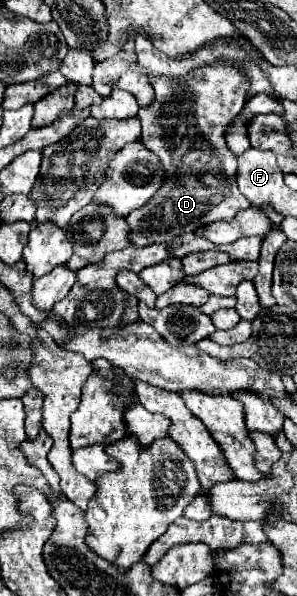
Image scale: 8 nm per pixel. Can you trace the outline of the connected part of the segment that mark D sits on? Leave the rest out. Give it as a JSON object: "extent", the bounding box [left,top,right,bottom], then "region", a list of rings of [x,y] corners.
{"extent":[126,60,250,246],"region":[[[216,60],[214,64],[184,74],[184,78],[152,78],[152,74],[148,72],[146,76],[150,86],[154,88],[154,100],[148,106],[142,106],[138,112],[138,118],[142,122],[140,140],[162,160],[166,180],[148,204],[126,216],[128,224],[132,226],[130,242],[134,246],[168,242],[174,236],[194,232],[210,222],[232,222],[238,212],[250,208],[250,202],[244,198],[244,194],[240,194],[236,184],[236,156],[228,150],[224,140],[228,124],[236,118],[236,114],[246,102],[246,94],[250,90],[250,76],[244,70],[236,68],[232,60]]]}

